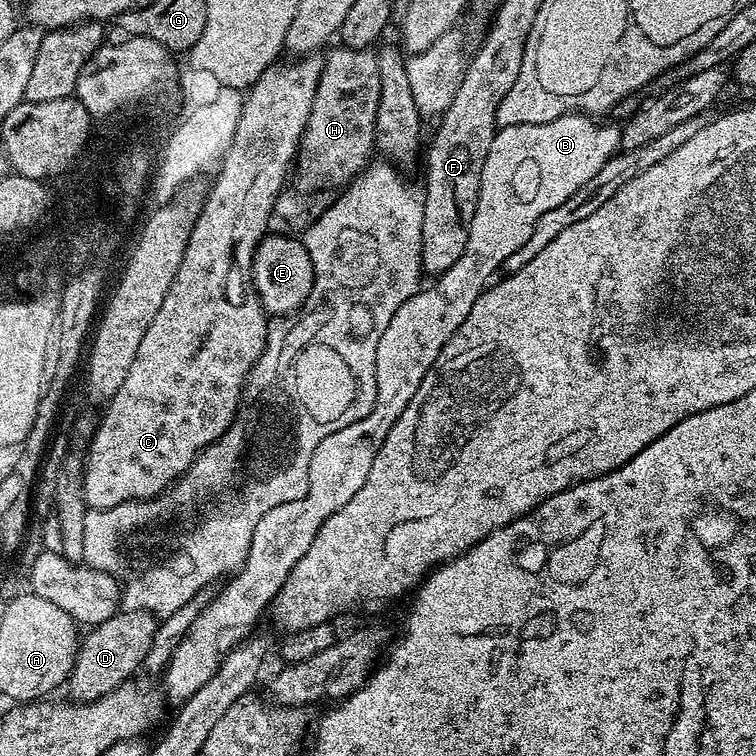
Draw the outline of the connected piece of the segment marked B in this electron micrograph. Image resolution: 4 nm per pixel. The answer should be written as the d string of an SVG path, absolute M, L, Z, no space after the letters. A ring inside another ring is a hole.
M567 114L554 118L550 122L541 124L523 124L522 126L503 125L497 131L494 142L490 142L490 154L486 154L486 166L482 166L482 186L478 190L478 206L474 206L474 218L470 218L470 238L466 238L466 250L462 250L462 258L450 266L442 275L435 277L432 285L421 287L409 300L402 302L398 310L394 310L394 318L390 318L390 326L382 330L382 338L378 338L378 346L374 354L374 382L376 383L376 401L366 414L366 418L358 418L358 422L350 422L350 426L342 426L342 430L334 430L334 434L326 434L314 454L310 454L310 470L308 471L308 489L302 498L294 502L282 502L282 506L274 506L262 514L258 526L254 526L254 538L250 538L248 556L240 565L238 571L231 577L233 579L219 593L213 595L212 601L194 618L190 630L178 642L174 654L168 659L168 667L163 669L164 688L166 700L169 705L179 706L190 698L197 690L202 690L210 678L218 670L224 660L224 655L249 633L252 623L269 607L271 600L276 597L282 588L290 570L306 554L314 534L322 526L330 514L342 510L354 494L362 488L370 474L370 466L374 458L378 458L378 450L382 450L382 442L386 442L386 434L390 434L390 426L398 422L402 410L410 406L410 398L418 394L418 386L422 386L422 378L434 366L438 354L454 338L458 326L466 322L466 314L474 310L474 302L489 287L490 281L503 269L506 258L518 250L518 246L526 243L526 238L538 226L538 218L546 214L546 210L554 210L554 206L566 202L574 190L585 185L602 166L606 165L617 152L621 151L620 130L621 125L599 124L599 119L588 114Z

